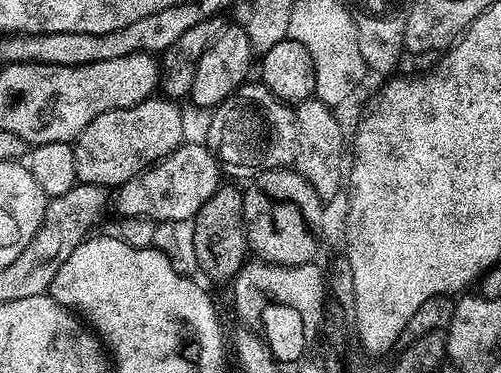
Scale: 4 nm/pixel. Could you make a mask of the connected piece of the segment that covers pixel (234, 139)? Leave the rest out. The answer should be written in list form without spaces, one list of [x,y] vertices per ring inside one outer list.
[[[244,83],[228,99],[214,106],[209,114],[210,126],[206,129],[205,144],[217,159],[221,172],[227,178],[252,179],[257,173],[269,169],[293,166],[298,142],[298,121],[294,109],[280,100],[261,83]]]

